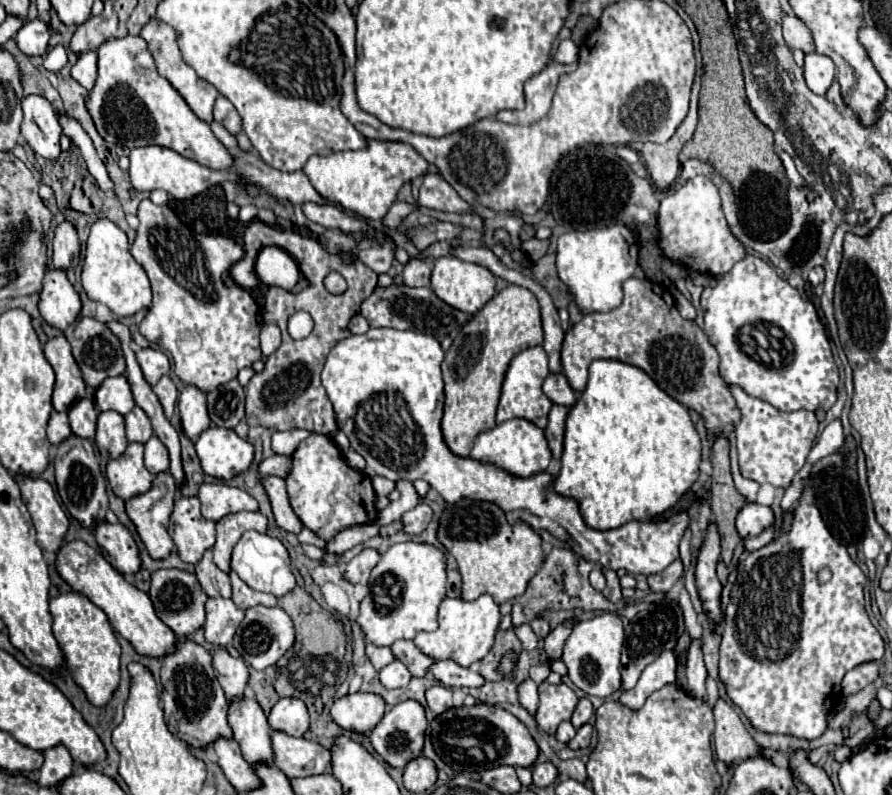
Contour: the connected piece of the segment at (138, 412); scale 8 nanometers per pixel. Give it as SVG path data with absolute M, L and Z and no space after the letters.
M134 407L126 417L126 437L128 441L136 441L136 443L146 443L150 437L152 437L152 425L150 425L150 419L148 415L140 409L140 407Z

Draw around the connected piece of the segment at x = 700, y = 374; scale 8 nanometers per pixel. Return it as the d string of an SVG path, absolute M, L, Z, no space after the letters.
M630 277L624 283L620 307L606 313L588 313L566 331L562 369L574 391L584 391L588 365L594 359L618 359L644 369L662 391L704 417L710 439L740 419L734 397L726 381L718 375L716 349L694 321L680 317L670 291L658 283Z

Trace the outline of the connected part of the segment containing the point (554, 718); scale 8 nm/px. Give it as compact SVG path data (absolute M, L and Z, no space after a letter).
M546 681L538 685L538 695L540 703L534 719L540 729L544 729L548 735L554 735L556 727L572 717L578 697L566 683L550 685Z

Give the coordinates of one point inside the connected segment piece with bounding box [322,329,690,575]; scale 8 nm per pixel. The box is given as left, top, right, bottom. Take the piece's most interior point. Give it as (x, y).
(386, 386)

